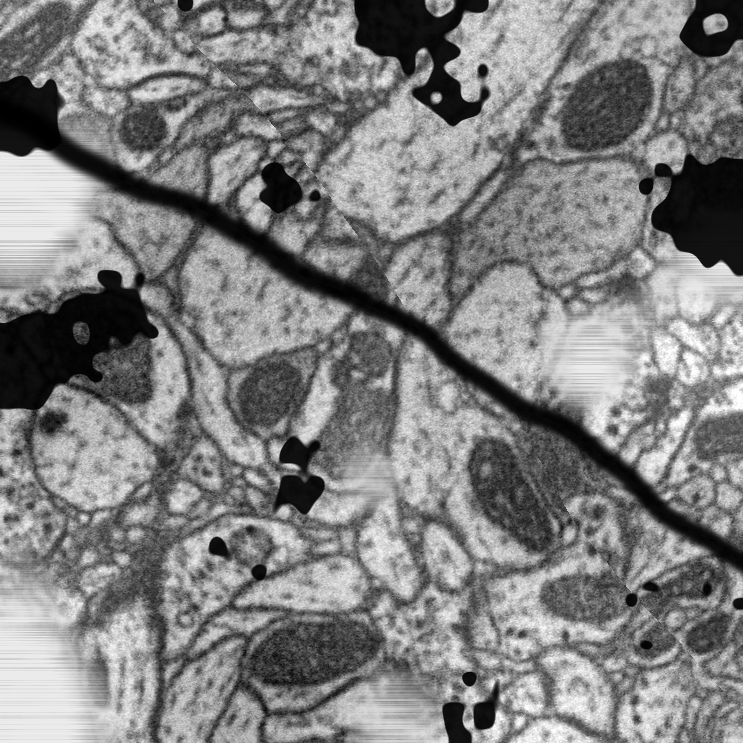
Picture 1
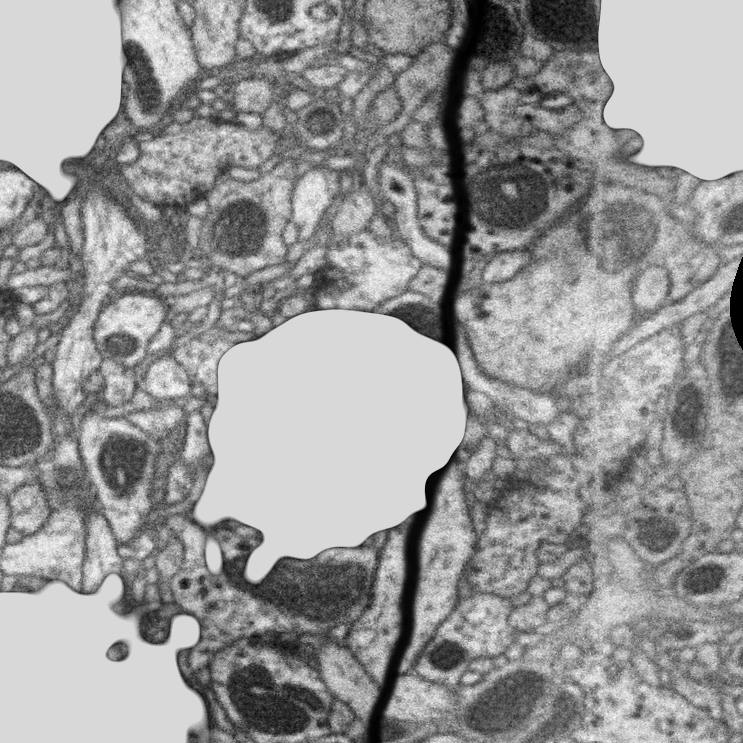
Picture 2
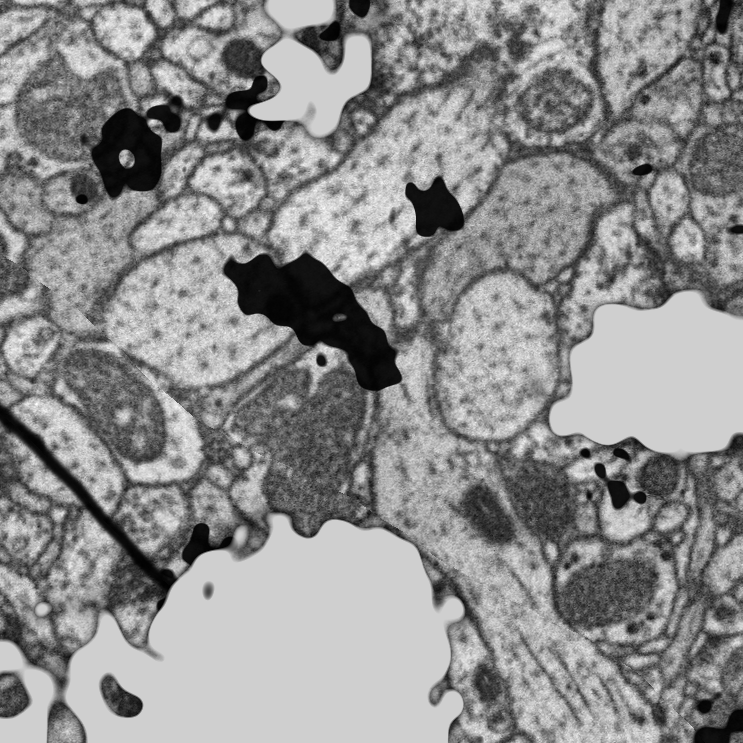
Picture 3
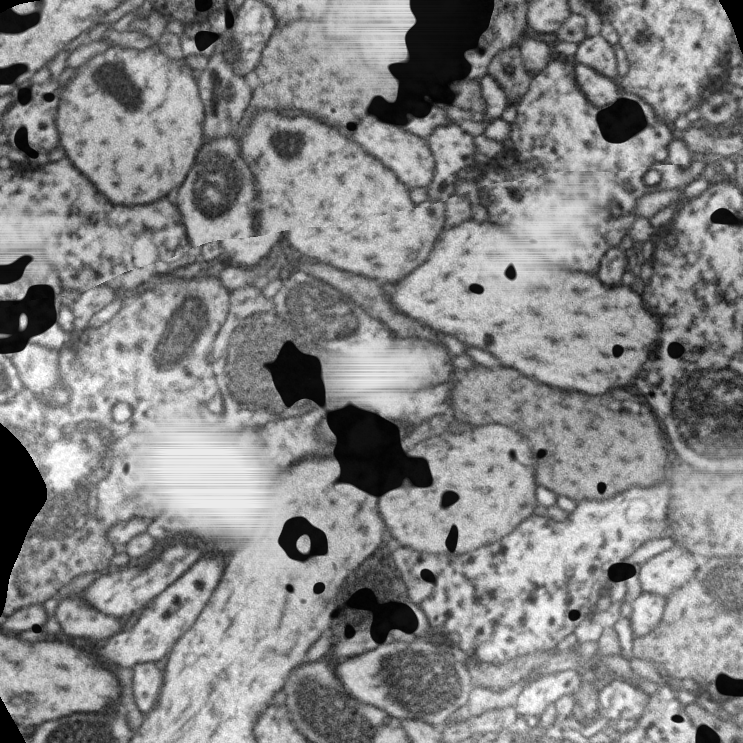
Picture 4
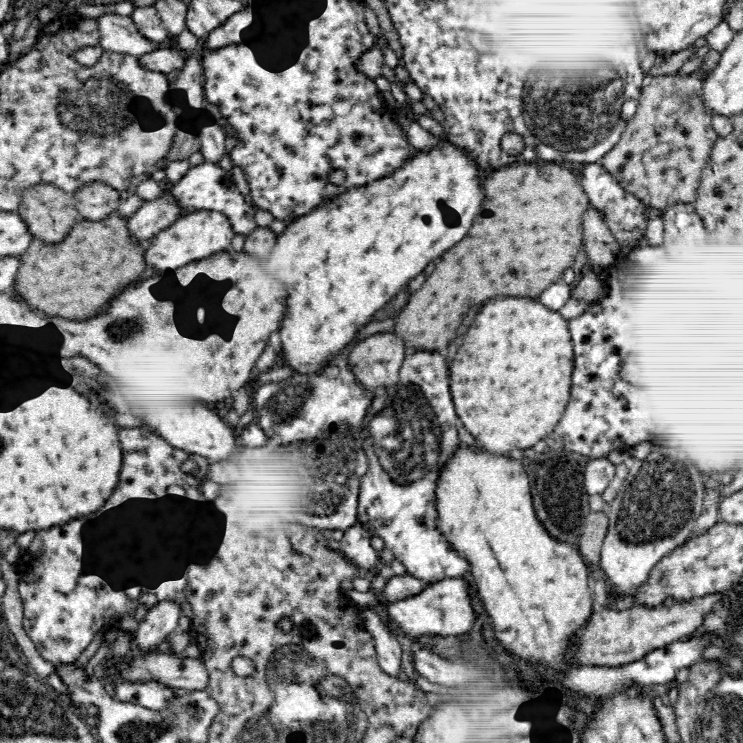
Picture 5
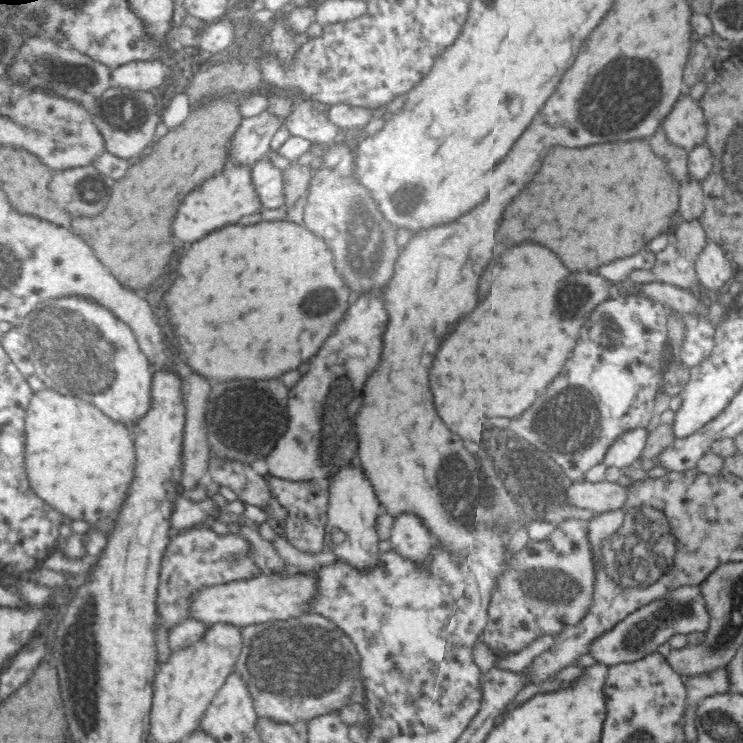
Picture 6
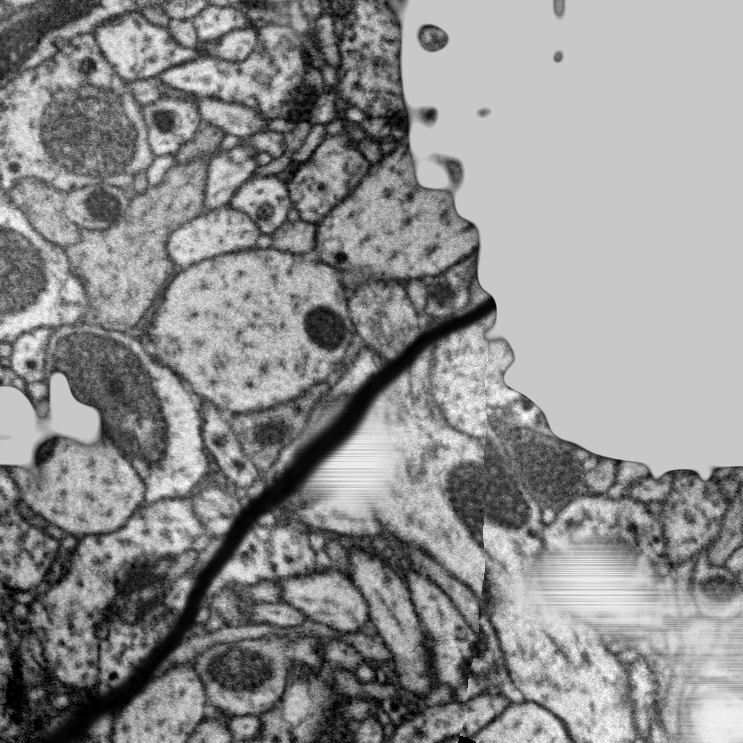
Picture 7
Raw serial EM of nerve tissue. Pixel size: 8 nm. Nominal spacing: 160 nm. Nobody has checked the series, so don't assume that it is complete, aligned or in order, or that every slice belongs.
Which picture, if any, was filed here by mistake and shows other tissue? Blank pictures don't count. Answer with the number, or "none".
2

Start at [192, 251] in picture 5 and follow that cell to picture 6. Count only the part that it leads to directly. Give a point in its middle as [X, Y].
[225, 199]

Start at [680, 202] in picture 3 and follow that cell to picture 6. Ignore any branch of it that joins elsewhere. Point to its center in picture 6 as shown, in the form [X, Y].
[686, 128]

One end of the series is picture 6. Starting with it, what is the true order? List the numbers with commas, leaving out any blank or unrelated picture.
6, 1, 7, 3, 4, 5

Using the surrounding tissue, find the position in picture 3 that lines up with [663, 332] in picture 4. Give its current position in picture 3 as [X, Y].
[460, 106]

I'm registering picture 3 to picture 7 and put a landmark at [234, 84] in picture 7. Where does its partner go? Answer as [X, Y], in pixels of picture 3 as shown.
[211, 56]

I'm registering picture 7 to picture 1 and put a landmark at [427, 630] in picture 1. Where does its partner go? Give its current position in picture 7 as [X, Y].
[405, 639]

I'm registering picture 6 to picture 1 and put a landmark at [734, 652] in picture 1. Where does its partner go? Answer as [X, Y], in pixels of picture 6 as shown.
[734, 667]

